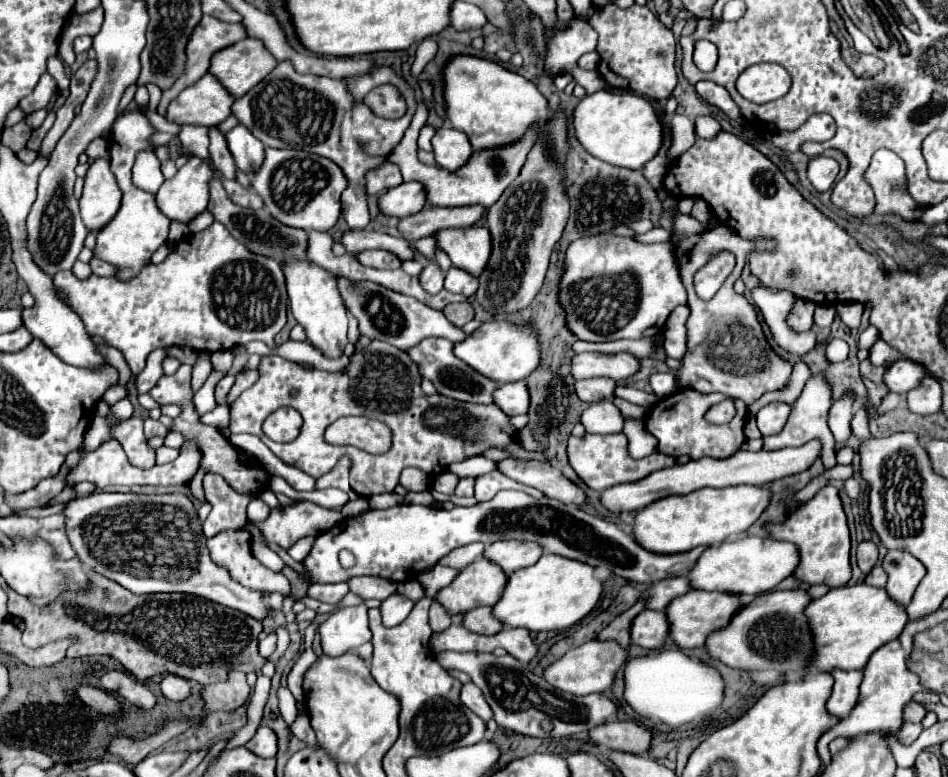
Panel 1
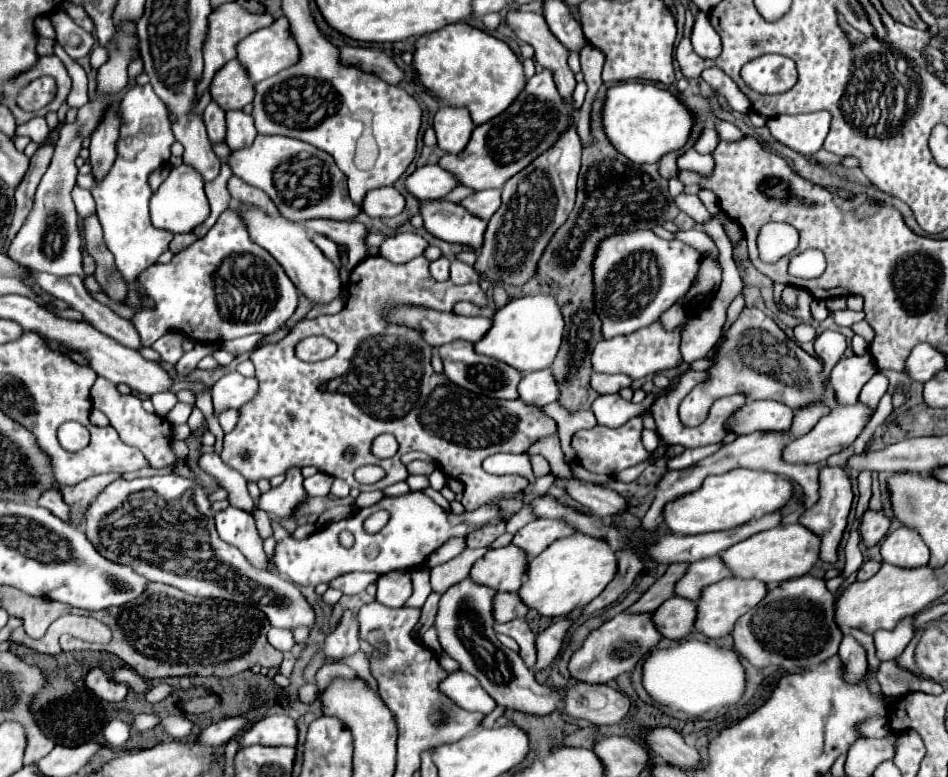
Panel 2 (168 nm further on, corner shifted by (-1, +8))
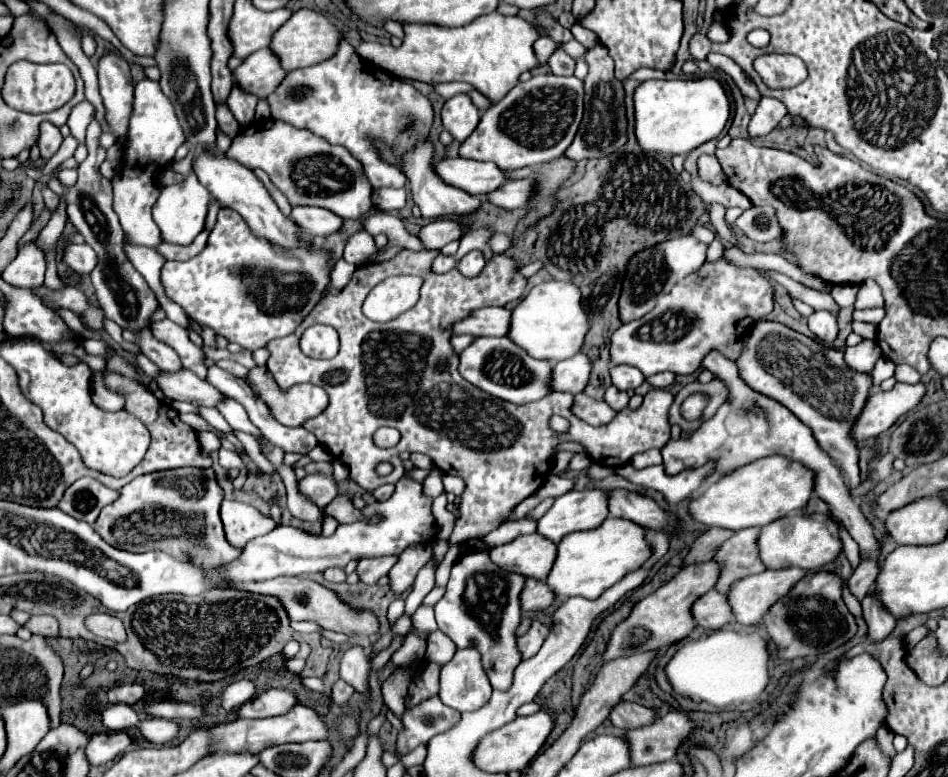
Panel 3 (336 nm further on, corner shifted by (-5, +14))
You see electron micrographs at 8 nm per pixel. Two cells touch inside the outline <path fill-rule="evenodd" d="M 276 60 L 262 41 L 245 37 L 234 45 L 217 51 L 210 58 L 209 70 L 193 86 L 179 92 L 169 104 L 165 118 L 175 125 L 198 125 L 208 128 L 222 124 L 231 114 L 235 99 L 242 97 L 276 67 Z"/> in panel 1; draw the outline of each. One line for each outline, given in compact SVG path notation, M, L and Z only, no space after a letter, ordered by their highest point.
M245 37L237 41L234 45L229 45L225 49L217 51L210 58L209 70L207 74L212 75L221 83L226 91L233 95L235 99L242 97L252 89L259 81L262 81L276 67L276 60L268 52L262 41Z
M209 74L202 76L193 86L179 92L169 104L165 118L175 125L198 125L208 128L222 124L231 114L235 97Z

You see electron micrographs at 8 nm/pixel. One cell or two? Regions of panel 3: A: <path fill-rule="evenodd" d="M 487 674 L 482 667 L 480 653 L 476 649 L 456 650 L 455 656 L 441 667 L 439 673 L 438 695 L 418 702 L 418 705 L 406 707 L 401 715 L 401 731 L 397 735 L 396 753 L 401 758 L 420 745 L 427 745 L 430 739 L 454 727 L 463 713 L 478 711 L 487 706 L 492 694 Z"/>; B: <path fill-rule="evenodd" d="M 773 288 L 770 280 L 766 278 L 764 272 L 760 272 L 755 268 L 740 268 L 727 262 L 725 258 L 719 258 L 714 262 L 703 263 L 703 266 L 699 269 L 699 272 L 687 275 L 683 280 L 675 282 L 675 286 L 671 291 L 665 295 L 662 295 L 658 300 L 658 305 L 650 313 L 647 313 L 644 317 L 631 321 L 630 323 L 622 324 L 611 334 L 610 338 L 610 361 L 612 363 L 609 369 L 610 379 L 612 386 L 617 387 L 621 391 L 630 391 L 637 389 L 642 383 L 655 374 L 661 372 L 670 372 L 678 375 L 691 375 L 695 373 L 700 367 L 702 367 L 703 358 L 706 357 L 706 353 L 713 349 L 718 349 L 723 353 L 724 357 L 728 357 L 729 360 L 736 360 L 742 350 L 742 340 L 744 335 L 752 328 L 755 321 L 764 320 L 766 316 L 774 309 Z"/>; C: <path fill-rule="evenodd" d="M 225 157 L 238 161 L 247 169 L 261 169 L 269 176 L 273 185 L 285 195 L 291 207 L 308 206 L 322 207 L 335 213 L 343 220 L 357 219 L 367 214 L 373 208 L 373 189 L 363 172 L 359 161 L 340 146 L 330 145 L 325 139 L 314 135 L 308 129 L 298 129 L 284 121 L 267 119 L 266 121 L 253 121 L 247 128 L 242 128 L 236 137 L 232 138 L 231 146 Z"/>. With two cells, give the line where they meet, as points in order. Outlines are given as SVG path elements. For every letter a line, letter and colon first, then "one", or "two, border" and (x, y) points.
A: two, border (438, 695), (444, 704), (456, 709), (461, 714)
B: two, border (612, 366), (630, 364), (635, 366), (646, 377)
C: one

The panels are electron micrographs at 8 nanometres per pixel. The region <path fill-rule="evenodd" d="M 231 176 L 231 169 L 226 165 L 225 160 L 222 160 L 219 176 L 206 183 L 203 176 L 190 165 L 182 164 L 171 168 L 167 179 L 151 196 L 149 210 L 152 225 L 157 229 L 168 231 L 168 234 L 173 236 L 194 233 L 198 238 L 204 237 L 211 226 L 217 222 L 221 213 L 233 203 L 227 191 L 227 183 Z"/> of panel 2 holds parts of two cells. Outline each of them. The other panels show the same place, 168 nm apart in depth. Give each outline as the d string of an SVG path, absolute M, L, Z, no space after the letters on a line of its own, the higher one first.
M222 160L219 176L213 179L213 181L204 184L205 194L210 206L210 214L201 225L198 225L192 231L196 237L204 237L211 229L211 226L217 222L221 213L228 207L231 207L233 201L229 191L227 191L227 183L231 176L231 169L226 165L226 161Z
M182 164L171 168L167 179L151 196L149 210L152 225L157 229L168 231L168 234L173 236L192 233L195 227L201 225L210 214L204 184L203 176L190 165Z

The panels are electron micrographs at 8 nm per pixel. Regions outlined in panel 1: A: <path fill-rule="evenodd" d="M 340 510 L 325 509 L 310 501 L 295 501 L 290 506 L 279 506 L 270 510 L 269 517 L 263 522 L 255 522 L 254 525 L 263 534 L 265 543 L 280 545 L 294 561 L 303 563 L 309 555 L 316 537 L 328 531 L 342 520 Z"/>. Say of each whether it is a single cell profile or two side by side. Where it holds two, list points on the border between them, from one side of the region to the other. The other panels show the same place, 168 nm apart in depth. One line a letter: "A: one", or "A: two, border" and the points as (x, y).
A: two, border (315, 537), (312, 534), (303, 536), (286, 551)

